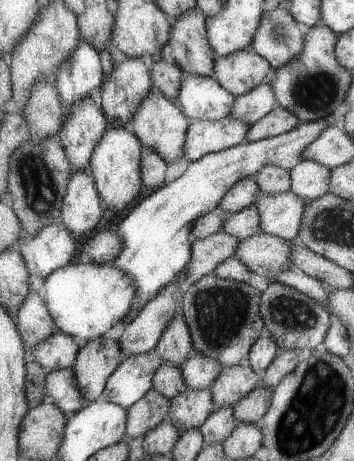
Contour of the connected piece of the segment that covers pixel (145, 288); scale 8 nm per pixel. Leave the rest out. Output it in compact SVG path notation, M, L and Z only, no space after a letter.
M334 119L305 122L300 127L284 134L257 140L245 141L235 147L211 152L191 163L185 172L172 182L161 186L145 200L133 207L133 211L119 223L117 233L122 237L123 250L114 259L113 265L126 271L136 283L132 313L140 309L155 295L168 286L192 261L194 224L197 219L209 214L224 199L224 195L245 178L255 176L267 166L277 166L291 171L301 161L306 147L317 139Z

